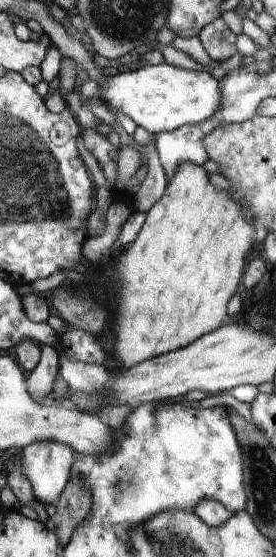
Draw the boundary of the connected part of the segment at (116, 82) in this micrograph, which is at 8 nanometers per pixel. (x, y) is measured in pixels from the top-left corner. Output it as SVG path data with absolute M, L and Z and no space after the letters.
M166 62L159 65L141 65L141 68L134 72L111 76L110 80L107 81L107 85L101 85L100 88L100 98L107 104L107 107L113 107L115 111L125 113L139 127L154 134L173 132L174 129L181 128L184 125L202 124L204 121L218 115L224 101L222 83L213 74L203 70L190 71L178 68Z

